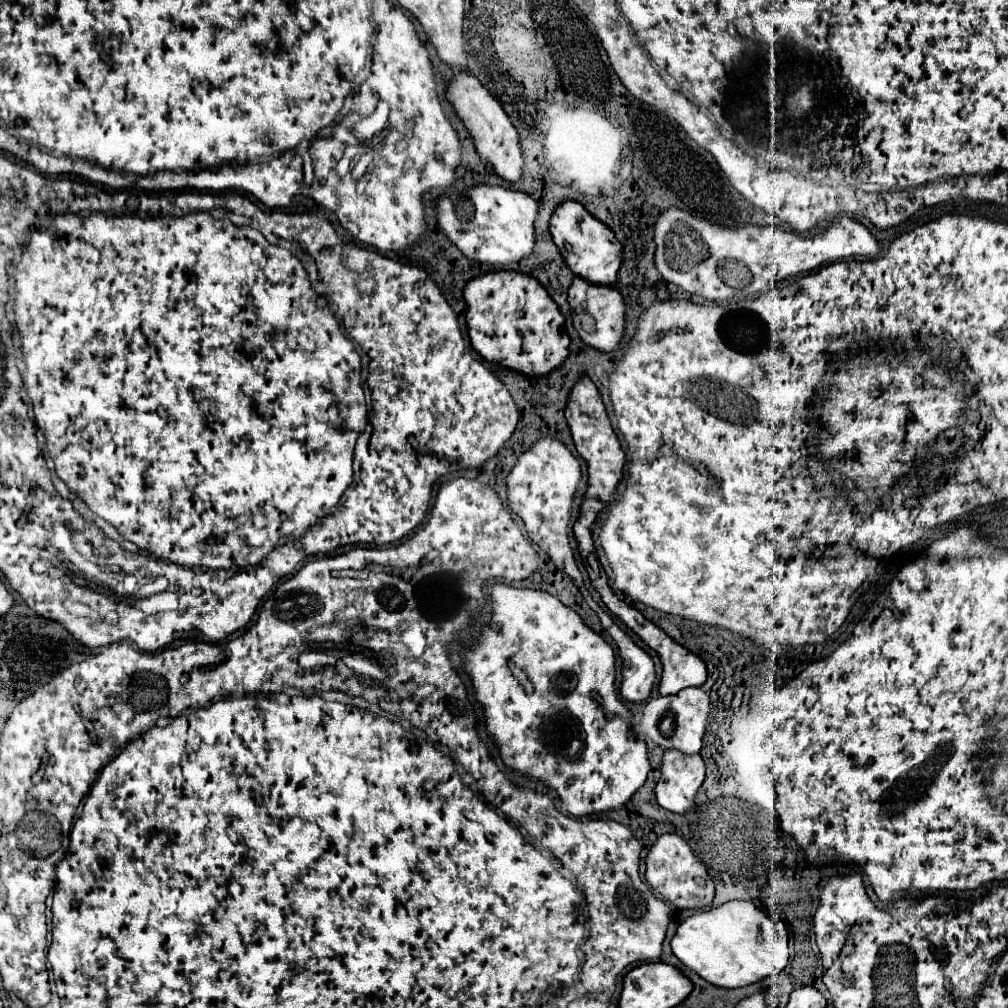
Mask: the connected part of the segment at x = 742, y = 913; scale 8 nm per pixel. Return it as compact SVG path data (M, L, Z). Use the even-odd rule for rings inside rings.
M730 900L718 908L702 910L686 918L672 938L672 952L706 982L720 988L742 988L785 969L790 952L788 931L784 929L780 940L766 912L748 900Z

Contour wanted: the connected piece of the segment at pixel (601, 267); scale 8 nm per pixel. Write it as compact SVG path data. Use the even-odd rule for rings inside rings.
M570 200L558 206L550 222L552 222L550 224L552 238L560 248L562 256L566 258L566 264L576 276L598 286L618 286L618 270L622 266L622 246L606 224L602 224L590 212L586 212L582 204Z

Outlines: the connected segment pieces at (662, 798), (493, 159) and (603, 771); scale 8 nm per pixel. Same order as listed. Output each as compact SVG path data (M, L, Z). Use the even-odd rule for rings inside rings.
M666 750L662 758L662 778L656 784L658 806L674 814L688 812L704 782L704 774L706 766L700 754L686 756L678 750Z
M462 74L462 78L454 78L452 84L448 86L446 94L448 102L454 106L456 114L462 118L466 124L468 132L474 138L474 146L482 162L502 176L508 182L520 182L524 178L524 152L520 146L520 136L504 108L498 104L498 100L480 84L480 80L472 74Z
M494 584L490 586L490 596L494 602L494 614L492 614L492 622L490 626L486 626L480 634L480 642L476 646L472 646L466 654L464 654L464 662L466 662L466 672L472 678L474 684L474 692L478 702L484 706L484 714L486 714L486 726L488 732L494 736L496 744L500 746L500 756L504 760L504 764L508 768L520 770L524 774L530 774L532 778L544 780L550 788L554 788L560 794L562 800L562 808L566 812L570 812L572 816L588 816L588 814L596 814L596 812L606 812L606 810L614 810L624 806L632 794L646 782L648 772L652 770L650 762L648 762L648 748L646 742L640 742L634 732L632 732L632 712L620 702L616 688L614 688L614 678L616 678L616 668L614 668L614 650L612 646L594 630L590 630L582 618L570 610L568 606L564 606L558 598L550 596L548 592L540 592L540 590L530 590L530 588L514 588L514 586L506 586L506 584ZM510 662L514 662L516 666L520 666L520 670L524 670L528 682L532 684L532 692L528 692L524 688L524 684L514 676L514 672L510 670ZM600 714L604 714L604 728L600 728Z

